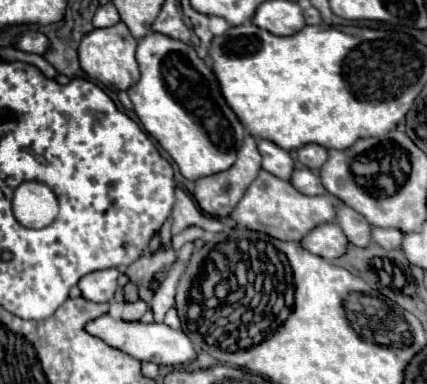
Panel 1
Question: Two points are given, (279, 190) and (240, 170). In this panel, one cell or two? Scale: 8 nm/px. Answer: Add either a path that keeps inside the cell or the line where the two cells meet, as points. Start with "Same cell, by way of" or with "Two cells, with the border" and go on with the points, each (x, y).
Two cells, with the border (228, 219), (231, 211), (237, 206), (247, 187), (255, 180), (255, 177), (257, 177), (262, 168)

